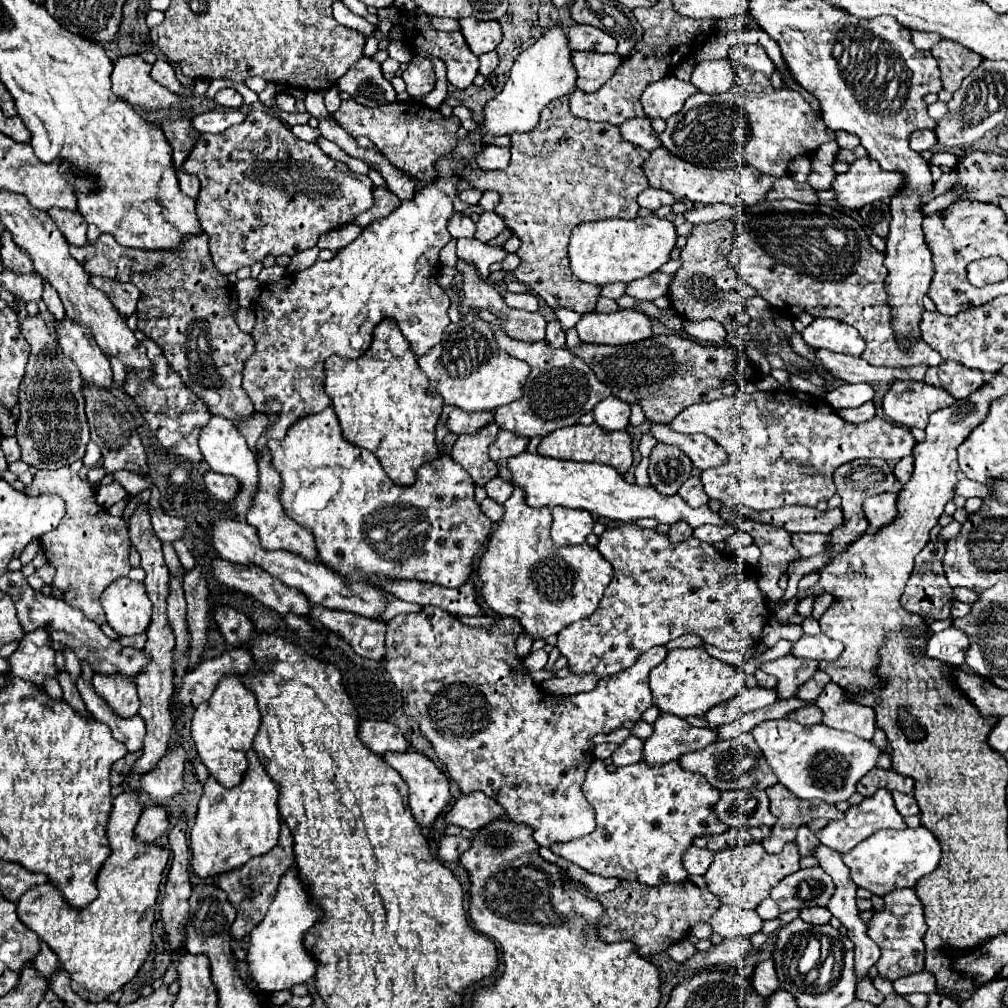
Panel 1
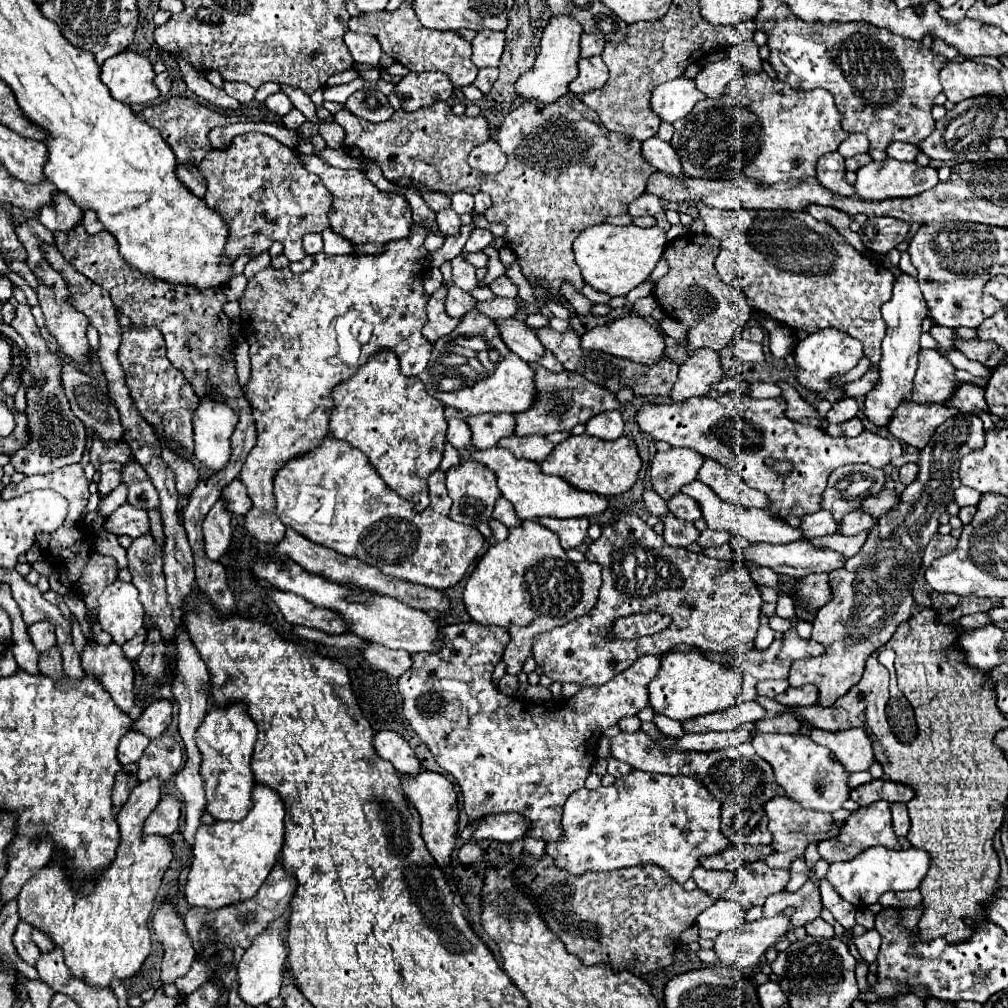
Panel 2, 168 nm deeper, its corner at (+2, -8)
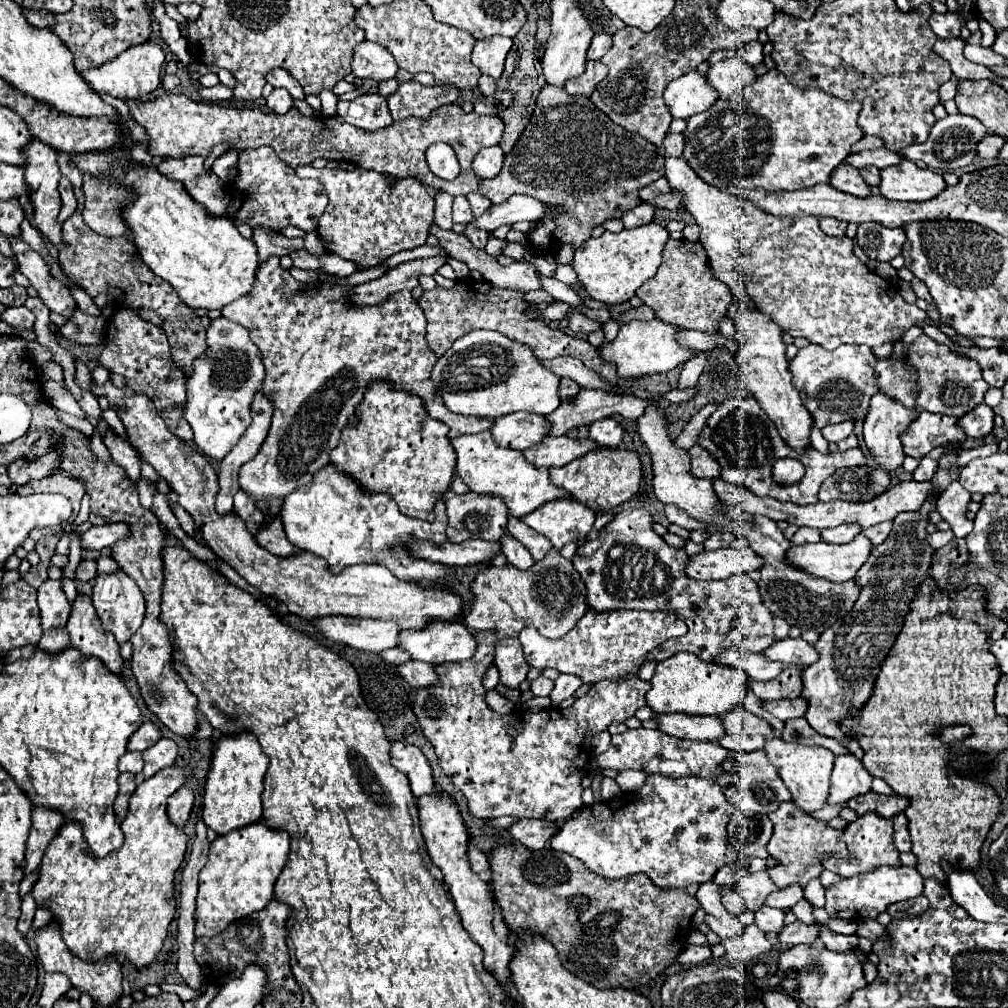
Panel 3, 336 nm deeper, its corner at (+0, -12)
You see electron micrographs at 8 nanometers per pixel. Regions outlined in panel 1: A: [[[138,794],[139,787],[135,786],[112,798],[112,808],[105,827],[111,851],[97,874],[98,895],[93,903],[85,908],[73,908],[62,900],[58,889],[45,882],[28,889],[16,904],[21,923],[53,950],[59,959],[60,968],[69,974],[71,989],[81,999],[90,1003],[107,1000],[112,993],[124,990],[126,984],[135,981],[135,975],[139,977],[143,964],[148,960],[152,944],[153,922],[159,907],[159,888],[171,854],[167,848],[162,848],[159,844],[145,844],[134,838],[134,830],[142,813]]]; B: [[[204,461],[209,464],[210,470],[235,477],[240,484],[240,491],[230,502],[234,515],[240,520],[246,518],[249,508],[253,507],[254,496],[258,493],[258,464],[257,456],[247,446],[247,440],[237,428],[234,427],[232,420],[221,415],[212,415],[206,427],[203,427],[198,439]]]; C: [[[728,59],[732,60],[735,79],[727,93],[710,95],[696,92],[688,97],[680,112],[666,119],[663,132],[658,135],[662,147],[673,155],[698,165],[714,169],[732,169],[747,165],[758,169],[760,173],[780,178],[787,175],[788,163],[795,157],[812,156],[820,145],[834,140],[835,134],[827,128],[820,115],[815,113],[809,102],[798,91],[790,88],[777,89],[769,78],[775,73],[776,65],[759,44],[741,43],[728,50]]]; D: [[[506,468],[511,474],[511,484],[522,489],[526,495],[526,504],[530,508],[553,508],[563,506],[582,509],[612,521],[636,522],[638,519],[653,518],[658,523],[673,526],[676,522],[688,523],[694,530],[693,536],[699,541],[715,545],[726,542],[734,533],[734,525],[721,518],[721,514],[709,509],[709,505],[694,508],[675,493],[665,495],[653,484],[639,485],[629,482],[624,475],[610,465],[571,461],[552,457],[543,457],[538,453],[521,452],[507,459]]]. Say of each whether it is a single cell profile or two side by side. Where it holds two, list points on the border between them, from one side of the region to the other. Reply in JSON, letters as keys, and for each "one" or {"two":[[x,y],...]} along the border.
{"A":"one","B":"one","C":{"two":[[732,62],[736,61],[750,70],[760,71],[768,78]]},"D":{"two":[[729,524],[717,526],[708,523],[701,524],[693,529]]}}

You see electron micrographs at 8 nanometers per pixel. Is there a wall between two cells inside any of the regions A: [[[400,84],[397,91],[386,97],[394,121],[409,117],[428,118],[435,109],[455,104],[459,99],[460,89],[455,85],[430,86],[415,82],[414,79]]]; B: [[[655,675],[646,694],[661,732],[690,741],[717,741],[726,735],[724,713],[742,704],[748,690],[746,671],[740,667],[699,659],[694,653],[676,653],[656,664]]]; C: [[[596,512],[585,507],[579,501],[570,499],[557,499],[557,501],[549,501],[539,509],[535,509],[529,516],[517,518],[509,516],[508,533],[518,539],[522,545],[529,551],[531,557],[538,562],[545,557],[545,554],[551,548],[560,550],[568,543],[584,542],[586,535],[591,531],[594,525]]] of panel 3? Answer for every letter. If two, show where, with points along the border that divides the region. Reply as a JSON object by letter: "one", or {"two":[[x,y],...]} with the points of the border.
{"A":"one","B":{"two":[[655,717],[668,712],[683,712],[686,715],[720,715],[722,717]]},"C":{"two":[[520,520],[523,520],[534,530],[542,534],[553,547]]}}

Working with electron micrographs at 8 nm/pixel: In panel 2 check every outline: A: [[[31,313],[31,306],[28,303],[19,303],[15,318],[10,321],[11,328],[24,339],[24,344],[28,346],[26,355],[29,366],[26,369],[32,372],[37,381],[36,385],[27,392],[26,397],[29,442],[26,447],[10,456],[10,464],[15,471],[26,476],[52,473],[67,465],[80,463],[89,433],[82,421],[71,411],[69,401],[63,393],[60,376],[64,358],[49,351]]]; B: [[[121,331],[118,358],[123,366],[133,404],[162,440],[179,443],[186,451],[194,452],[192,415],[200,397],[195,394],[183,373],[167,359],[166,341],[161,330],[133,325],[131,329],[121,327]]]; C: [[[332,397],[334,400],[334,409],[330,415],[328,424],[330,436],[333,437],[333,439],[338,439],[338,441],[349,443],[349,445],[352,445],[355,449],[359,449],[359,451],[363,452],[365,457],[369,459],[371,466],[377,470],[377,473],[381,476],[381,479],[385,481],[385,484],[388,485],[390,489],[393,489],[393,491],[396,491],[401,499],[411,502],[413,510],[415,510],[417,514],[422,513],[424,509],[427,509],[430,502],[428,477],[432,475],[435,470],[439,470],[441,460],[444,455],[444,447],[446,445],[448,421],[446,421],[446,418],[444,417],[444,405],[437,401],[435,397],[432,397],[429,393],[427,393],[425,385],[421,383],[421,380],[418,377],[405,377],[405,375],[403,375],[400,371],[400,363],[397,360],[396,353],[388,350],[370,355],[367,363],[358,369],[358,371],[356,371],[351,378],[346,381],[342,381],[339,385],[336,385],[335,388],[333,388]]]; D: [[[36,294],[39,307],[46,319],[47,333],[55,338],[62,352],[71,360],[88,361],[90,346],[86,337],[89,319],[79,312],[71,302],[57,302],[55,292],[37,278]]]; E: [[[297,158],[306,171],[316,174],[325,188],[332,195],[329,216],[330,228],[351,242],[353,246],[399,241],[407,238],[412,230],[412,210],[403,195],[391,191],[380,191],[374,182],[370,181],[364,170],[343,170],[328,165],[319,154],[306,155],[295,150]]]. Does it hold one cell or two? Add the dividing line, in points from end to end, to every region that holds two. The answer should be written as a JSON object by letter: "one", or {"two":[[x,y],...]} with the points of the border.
{"A":"one","B":"one","C":"one","D":"one","E":"one"}

